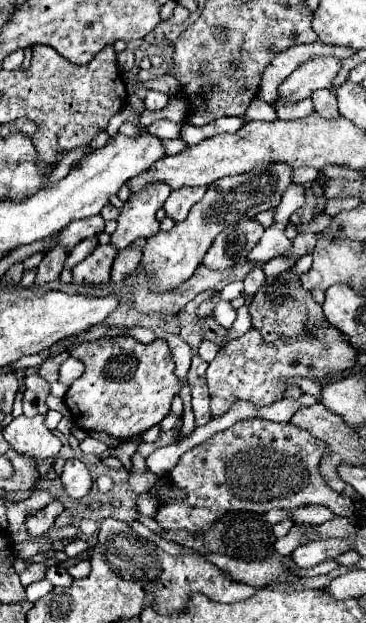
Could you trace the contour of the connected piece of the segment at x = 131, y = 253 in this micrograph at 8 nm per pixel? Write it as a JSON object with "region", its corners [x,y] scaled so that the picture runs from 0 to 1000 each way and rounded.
{"region":[[[380,382],[380,385],[369,385],[358,395],[347,395],[342,401],[331,401],[331,404],[314,411],[309,427],[303,427],[303,453],[309,453],[309,456],[331,453],[347,440],[369,437],[369,430],[374,430],[380,421],[385,421],[391,388],[396,388],[396,382]]]}

